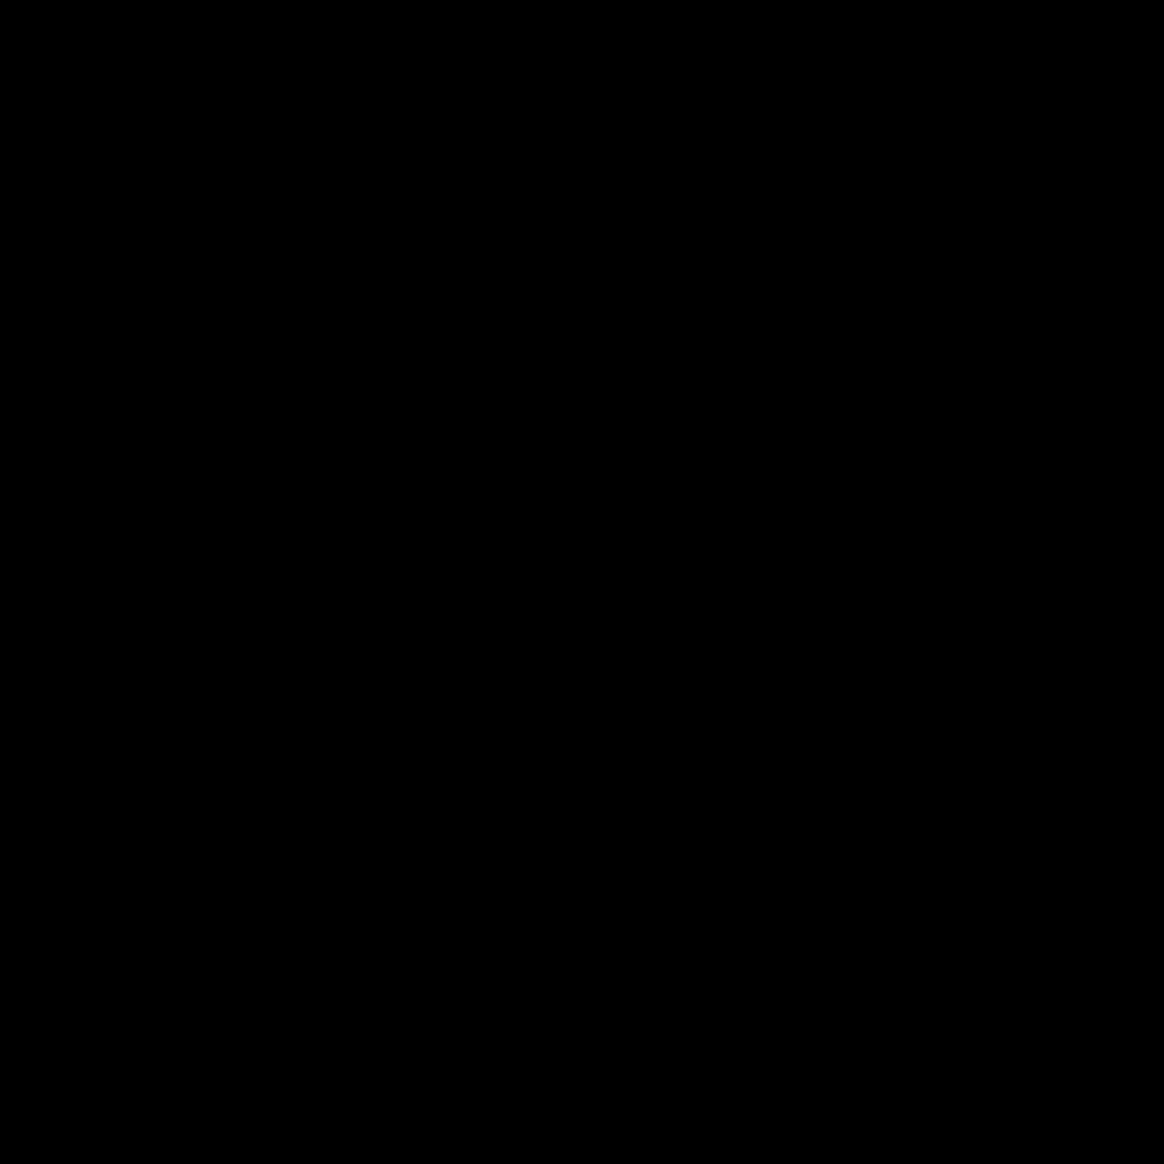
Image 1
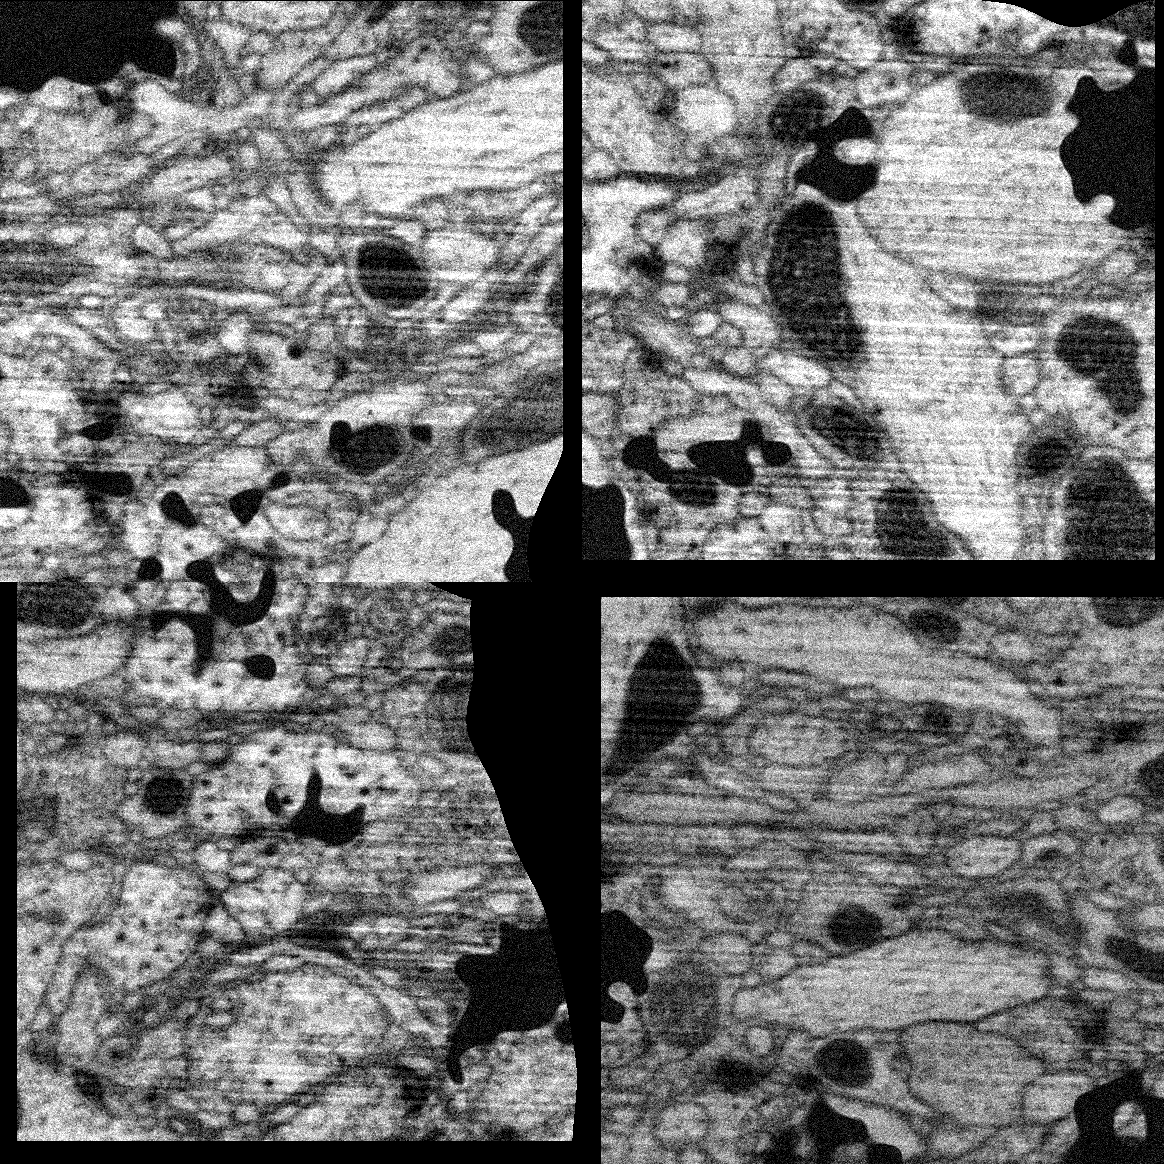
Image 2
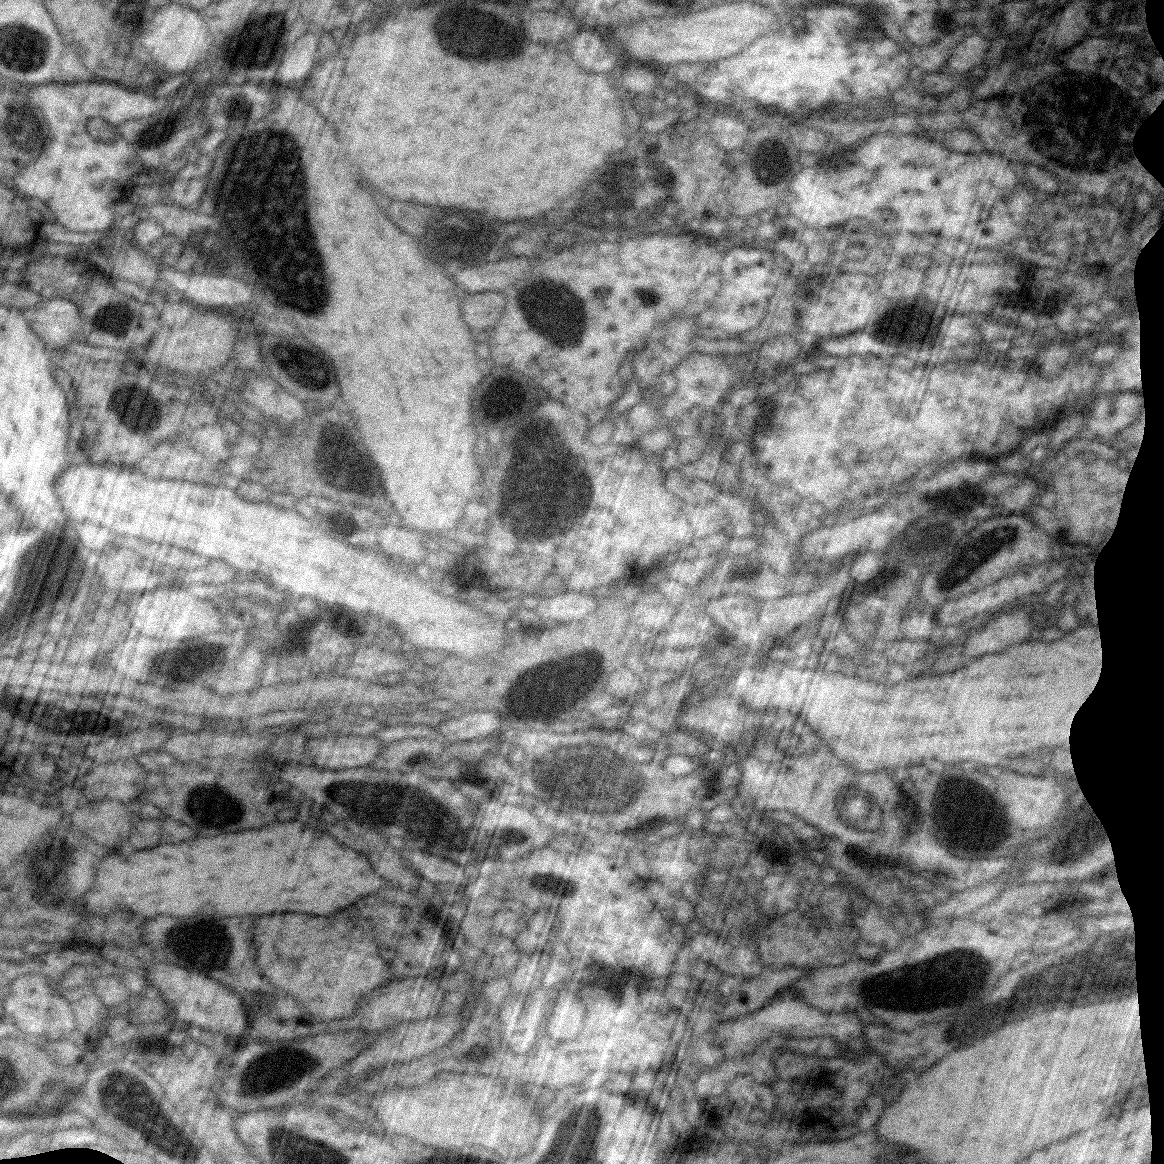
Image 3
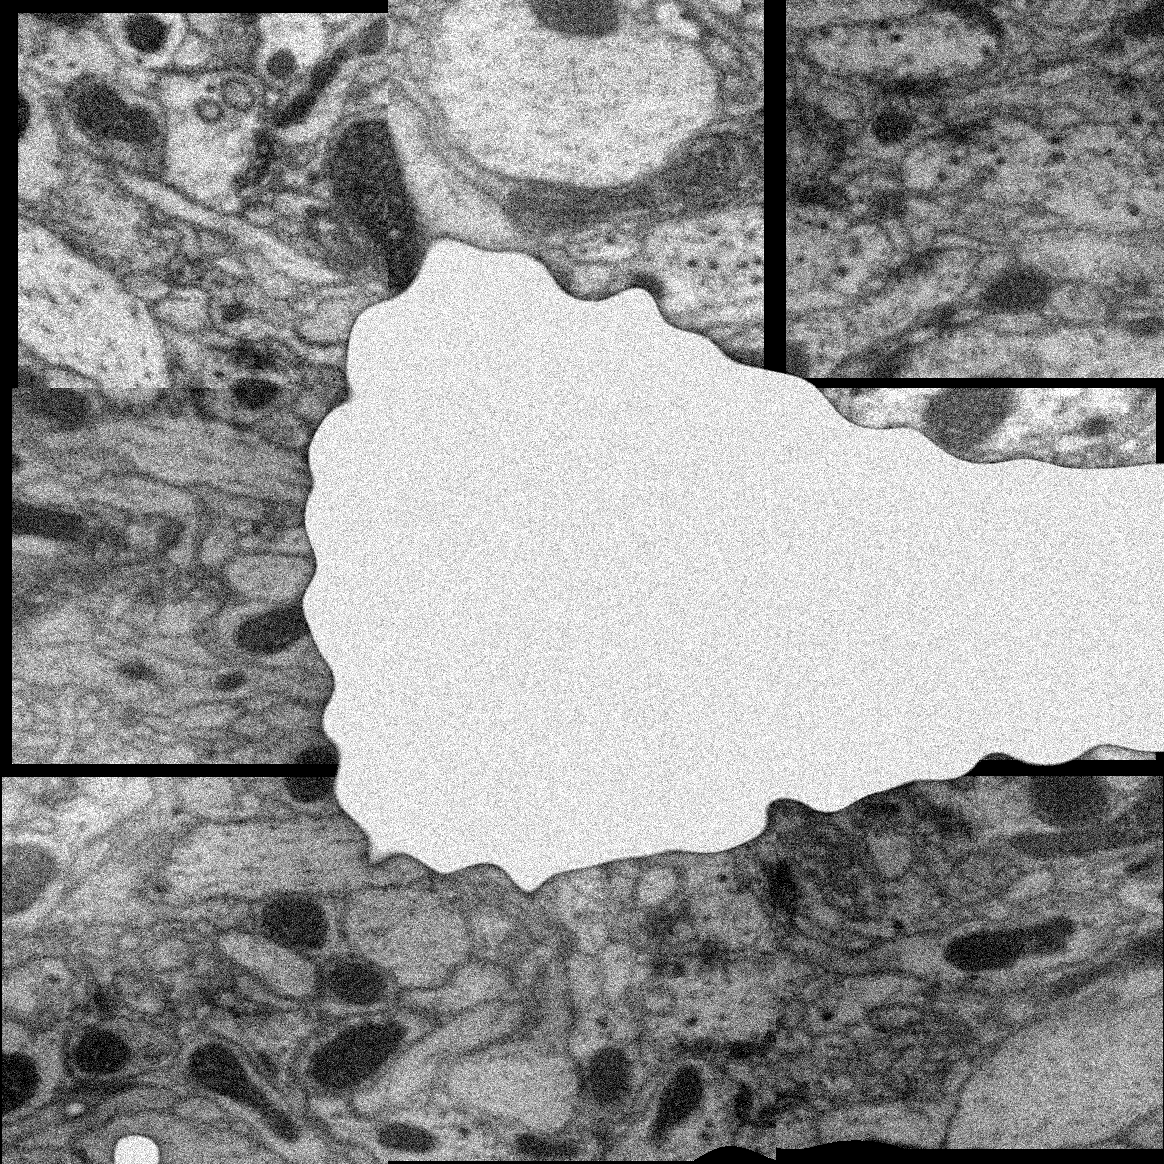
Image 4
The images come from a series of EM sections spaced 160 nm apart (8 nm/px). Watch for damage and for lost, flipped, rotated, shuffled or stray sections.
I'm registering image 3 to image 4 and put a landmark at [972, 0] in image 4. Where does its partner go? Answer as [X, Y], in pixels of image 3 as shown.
[859, 33]

